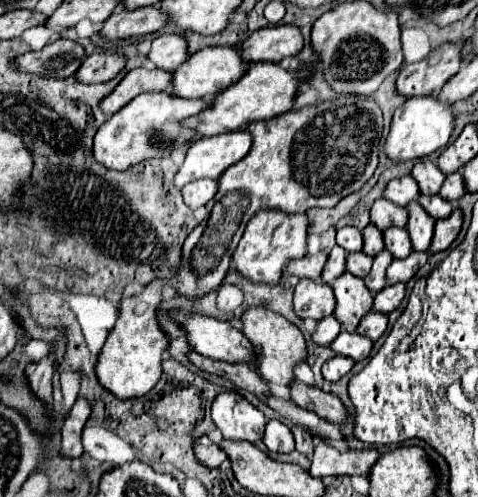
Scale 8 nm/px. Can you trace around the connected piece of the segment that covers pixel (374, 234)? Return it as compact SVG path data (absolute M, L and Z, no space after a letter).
M368 224L364 228L364 252L370 256L376 256L382 248L384 248L382 230L378 230L374 224Z

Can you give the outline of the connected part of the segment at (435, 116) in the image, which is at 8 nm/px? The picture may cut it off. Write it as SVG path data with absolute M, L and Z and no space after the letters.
M422 96L422 98L408 98L392 118L390 134L384 144L384 152L390 162L400 164L408 160L418 160L422 156L428 156L448 144L448 138L454 130L454 114L450 106L436 102L432 96Z

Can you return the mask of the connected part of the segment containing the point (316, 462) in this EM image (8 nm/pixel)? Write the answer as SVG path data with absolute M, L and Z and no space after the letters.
M320 442L314 448L312 454L312 466L310 474L316 478L326 476L366 476L370 474L370 468L378 460L378 452L374 448L370 450L348 450L340 452L334 446Z

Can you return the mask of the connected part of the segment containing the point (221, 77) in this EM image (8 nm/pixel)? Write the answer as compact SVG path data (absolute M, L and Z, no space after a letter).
M212 46L212 48L202 48L196 54L192 54L182 66L178 66L176 72L172 72L172 90L170 94L180 96L180 98L204 98L204 96L214 96L234 84L238 76L244 74L248 66L242 62L240 52L232 46Z

